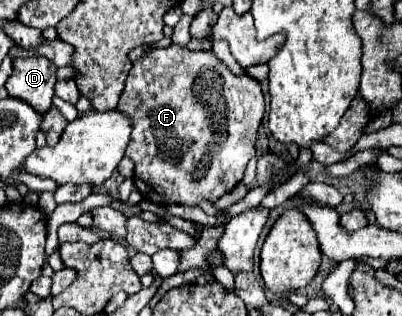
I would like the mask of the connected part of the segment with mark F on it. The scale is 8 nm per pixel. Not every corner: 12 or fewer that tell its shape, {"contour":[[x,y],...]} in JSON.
{"contour":[[213,50],[133,62],[117,110],[141,196],[217,202],[265,102]]}

